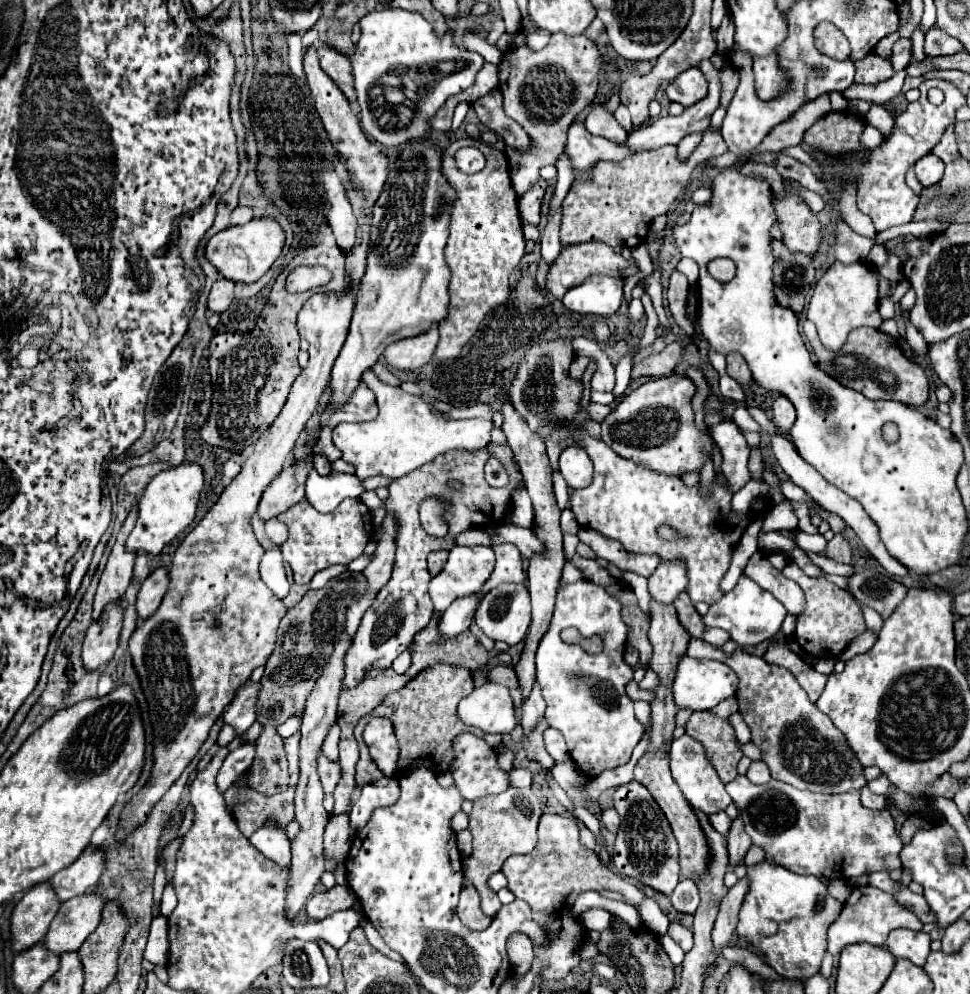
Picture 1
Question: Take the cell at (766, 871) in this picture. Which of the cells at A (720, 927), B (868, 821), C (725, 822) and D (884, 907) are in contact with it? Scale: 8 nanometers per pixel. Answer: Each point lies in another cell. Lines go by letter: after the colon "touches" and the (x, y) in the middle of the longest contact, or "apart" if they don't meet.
A: touches (742, 903)
B: touches (796, 873)
C: apart
D: touches (830, 926)

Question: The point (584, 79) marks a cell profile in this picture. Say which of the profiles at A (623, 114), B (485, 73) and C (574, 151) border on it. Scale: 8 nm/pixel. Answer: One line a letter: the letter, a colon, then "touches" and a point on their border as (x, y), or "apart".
A: apart
B: touches (498, 76)
C: touches (566, 134)

